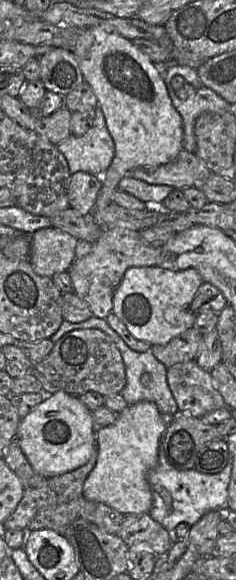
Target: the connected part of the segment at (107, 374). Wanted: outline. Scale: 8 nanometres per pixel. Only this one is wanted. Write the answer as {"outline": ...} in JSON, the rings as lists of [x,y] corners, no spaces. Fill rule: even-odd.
{"outline":[[[77,329],[59,338],[51,352],[34,364],[33,375],[45,393],[66,392],[79,396],[89,391],[103,396],[119,394],[126,385],[125,366],[115,343],[98,329]]]}

